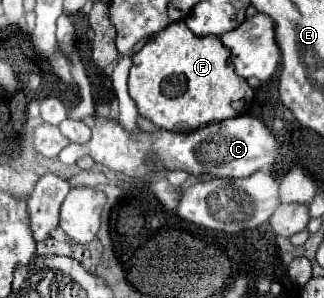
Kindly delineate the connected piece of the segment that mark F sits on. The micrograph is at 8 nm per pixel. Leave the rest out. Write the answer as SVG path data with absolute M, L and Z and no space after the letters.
M183 20L171 22L165 30L155 34L135 56L129 72L129 96L135 100L137 110L143 118L151 120L161 130L171 132L193 132L211 122L235 118L239 110L235 102L251 96L249 84L235 74L235 66L229 62L231 52L221 44L217 36L193 36Z

